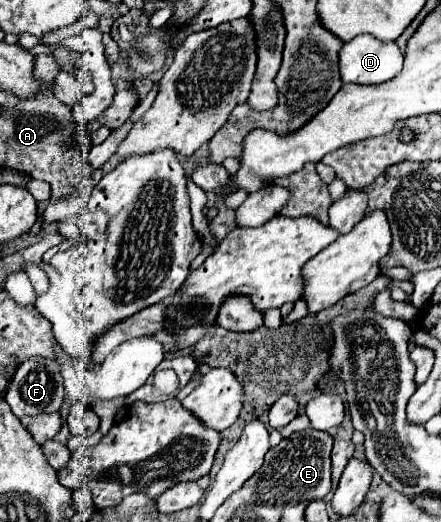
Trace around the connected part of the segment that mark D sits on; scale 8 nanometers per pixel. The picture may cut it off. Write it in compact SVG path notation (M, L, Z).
M359 35L339 51L339 71L343 83L377 85L401 73L403 53L395 41L383 43L373 35Z

